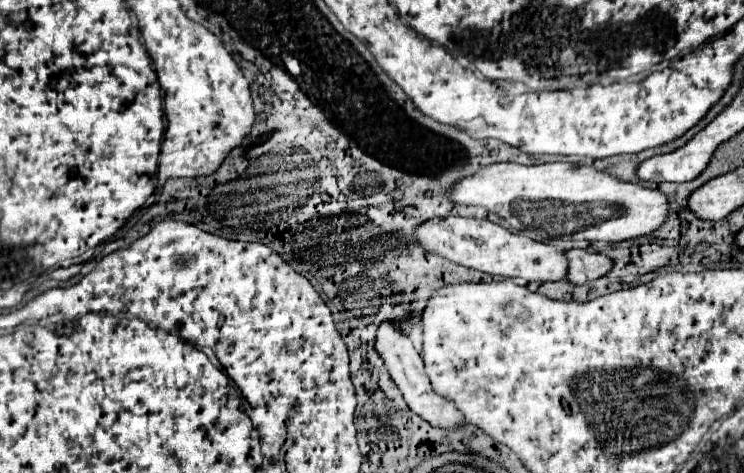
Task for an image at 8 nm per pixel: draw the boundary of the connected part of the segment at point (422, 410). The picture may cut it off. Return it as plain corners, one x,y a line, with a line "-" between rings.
385,320
385,322
379,324
377,336
375,336
375,350
381,356
383,364
387,366
387,372
391,374
395,386
401,390
407,406
415,414
419,414
423,420
427,420
431,426
437,426
437,428
453,428
453,426
459,426
463,422
463,414
459,410
455,410
455,406
449,400
439,398
431,390
429,378
427,378
427,374
423,370
423,360
421,360
419,352
415,350
411,338
403,332
403,328
397,322

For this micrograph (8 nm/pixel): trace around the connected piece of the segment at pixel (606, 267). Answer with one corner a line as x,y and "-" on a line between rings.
567,250
565,252
569,268
567,268
567,282
571,284
585,284
589,280
595,280
611,270
611,258
587,252
587,250

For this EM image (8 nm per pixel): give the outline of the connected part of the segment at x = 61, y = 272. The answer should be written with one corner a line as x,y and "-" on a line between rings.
75,264
75,266
69,266
69,268
57,268
57,270
51,270
51,272
47,272
45,276
51,276
51,278
55,278
55,280
69,280
71,276
79,274
79,270
81,270
81,264

